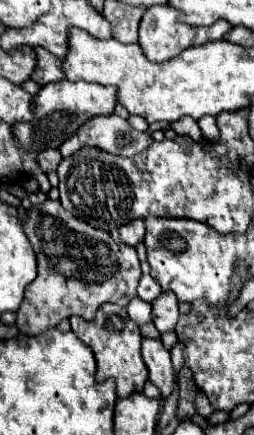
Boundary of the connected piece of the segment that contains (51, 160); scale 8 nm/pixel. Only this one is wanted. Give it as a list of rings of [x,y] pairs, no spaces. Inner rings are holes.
[[[45,149],[45,151],[41,151],[39,155],[37,155],[37,161],[39,161],[39,165],[41,165],[41,169],[47,173],[47,171],[51,171],[51,169],[57,169],[57,165],[61,163],[61,153],[59,153],[59,149]]]

